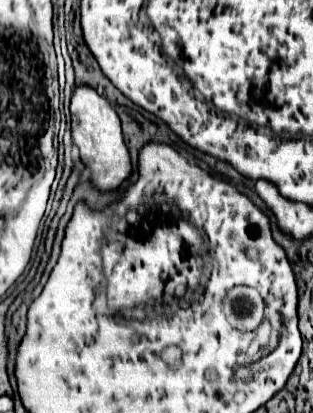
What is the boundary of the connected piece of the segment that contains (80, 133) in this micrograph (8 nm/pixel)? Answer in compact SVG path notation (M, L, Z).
M80 84L76 86L70 102L72 112L72 138L80 150L80 158L84 164L92 168L92 178L100 190L114 190L126 180L132 172L130 166L130 154L124 146L122 130L120 130L120 118L114 112L112 104L100 96L92 86Z

